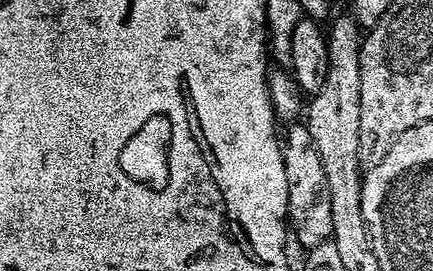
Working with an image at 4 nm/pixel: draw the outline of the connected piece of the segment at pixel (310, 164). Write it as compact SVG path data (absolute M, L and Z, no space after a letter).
M293 123L288 126L289 134L283 137L285 170L287 171L287 211L288 228L297 236L297 241L305 245L306 250L314 249L319 243L330 240L331 227L331 191L327 191L327 174L323 171L323 159L315 151L305 123Z

